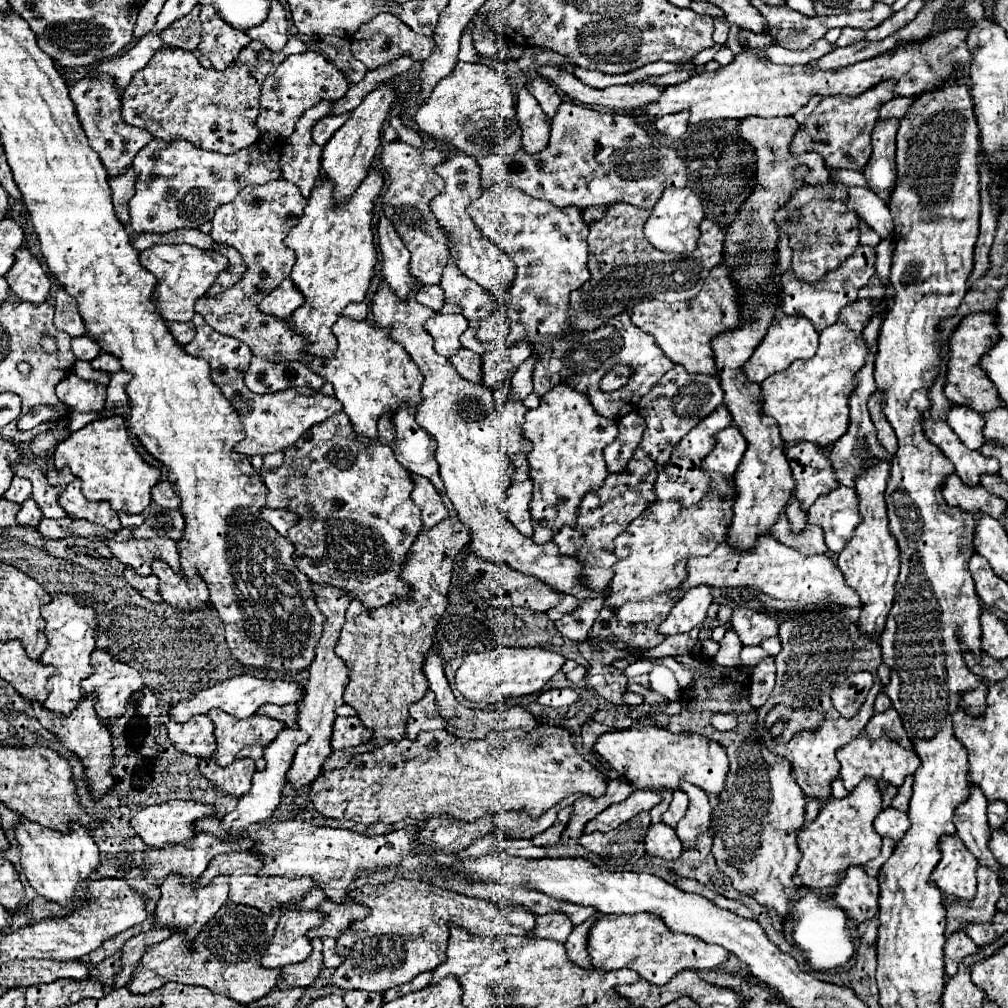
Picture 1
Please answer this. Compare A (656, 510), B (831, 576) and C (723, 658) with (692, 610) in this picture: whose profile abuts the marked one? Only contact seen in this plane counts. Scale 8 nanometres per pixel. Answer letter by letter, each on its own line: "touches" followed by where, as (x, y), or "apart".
A: touches (665, 618)
B: touches (695, 585)
C: apart

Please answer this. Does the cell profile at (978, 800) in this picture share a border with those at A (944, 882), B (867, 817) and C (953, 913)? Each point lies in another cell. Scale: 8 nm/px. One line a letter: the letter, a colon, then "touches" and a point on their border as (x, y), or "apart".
A: touches (967, 848)
B: apart
C: touches (990, 866)

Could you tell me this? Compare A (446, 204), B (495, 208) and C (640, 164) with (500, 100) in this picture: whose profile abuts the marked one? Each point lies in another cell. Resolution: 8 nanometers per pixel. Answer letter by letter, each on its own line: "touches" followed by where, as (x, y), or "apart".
A: touches (465, 153)
B: apart
C: touches (513, 152)

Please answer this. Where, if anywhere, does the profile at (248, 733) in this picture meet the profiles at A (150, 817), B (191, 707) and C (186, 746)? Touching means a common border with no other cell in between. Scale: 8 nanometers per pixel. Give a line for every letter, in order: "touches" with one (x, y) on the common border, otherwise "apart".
A: apart
B: touches (230, 713)
C: touches (213, 735)

